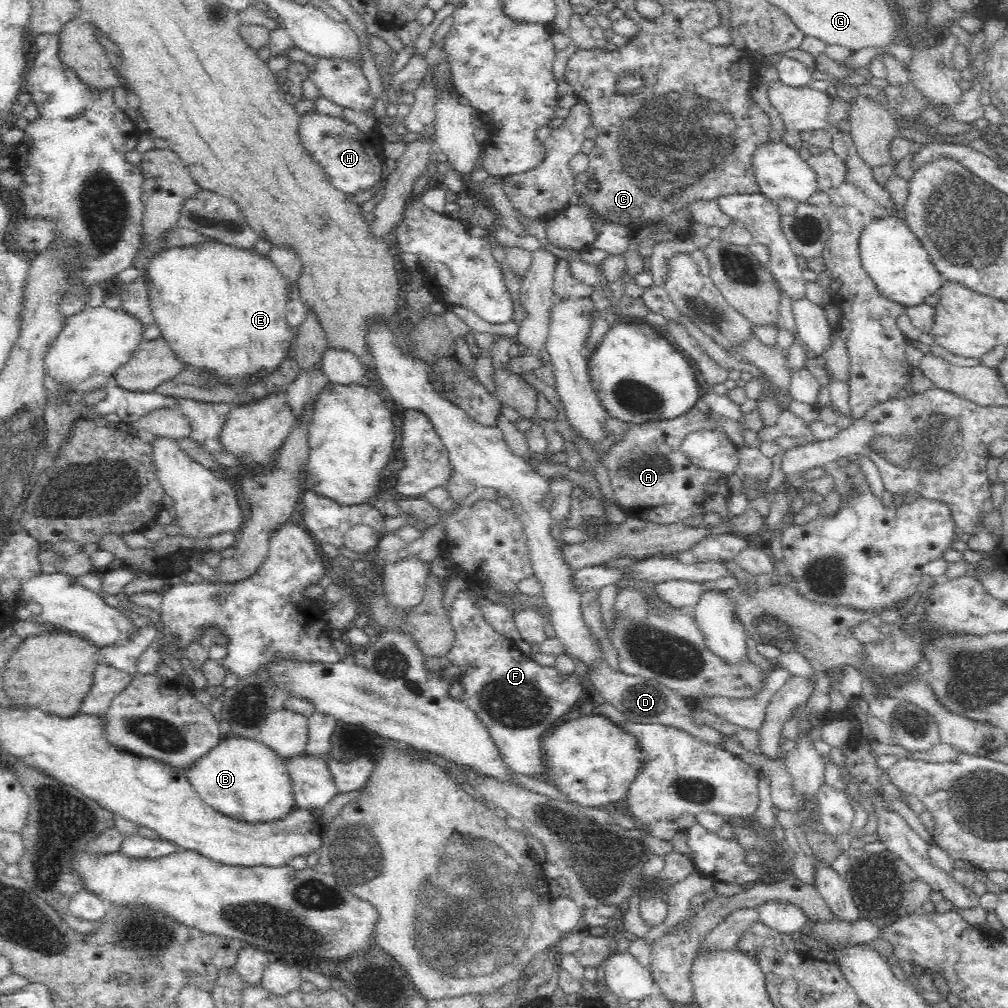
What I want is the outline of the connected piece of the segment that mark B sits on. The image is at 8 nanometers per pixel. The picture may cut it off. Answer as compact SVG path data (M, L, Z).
M236 735L232 738L225 736L218 747L210 750L209 754L202 756L194 764L188 765L185 771L193 789L206 805L214 808L223 817L242 822L246 826L277 825L290 818L290 814L294 814L294 809L297 808L285 761L264 747L259 740L247 740Z

